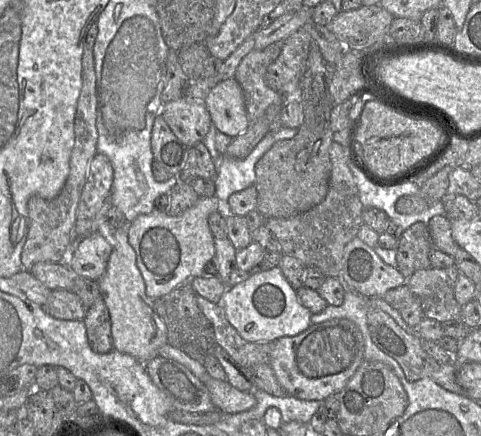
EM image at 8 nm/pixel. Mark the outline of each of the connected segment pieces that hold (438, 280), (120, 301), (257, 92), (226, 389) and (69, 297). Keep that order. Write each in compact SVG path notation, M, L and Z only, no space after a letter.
M456 266L444 269L430 267L417 270L406 280L409 290L420 302L423 317L440 323L460 320L462 306L458 304L454 296L454 287L459 274L460 271Z
M105 226L101 231L112 245L112 252L108 260L106 271L97 281L101 297L103 298L110 315L113 349L131 355L141 363L145 364L157 355L157 350L167 343L167 329L161 318L152 307L152 300L145 292L145 283L136 265L136 254L128 241L127 229L109 231Z
M280 40L262 50L253 49L235 71L234 79L244 94L249 125L264 116L270 106L282 106L286 102L285 96L271 89L265 81L267 69L278 58L283 45L284 41Z
M209 377L205 382L205 386L209 391L215 410L223 413L235 414L247 411L256 404L252 392L242 392L231 386L228 381Z
M51 290L43 309L61 320L84 320L87 309L71 290Z

